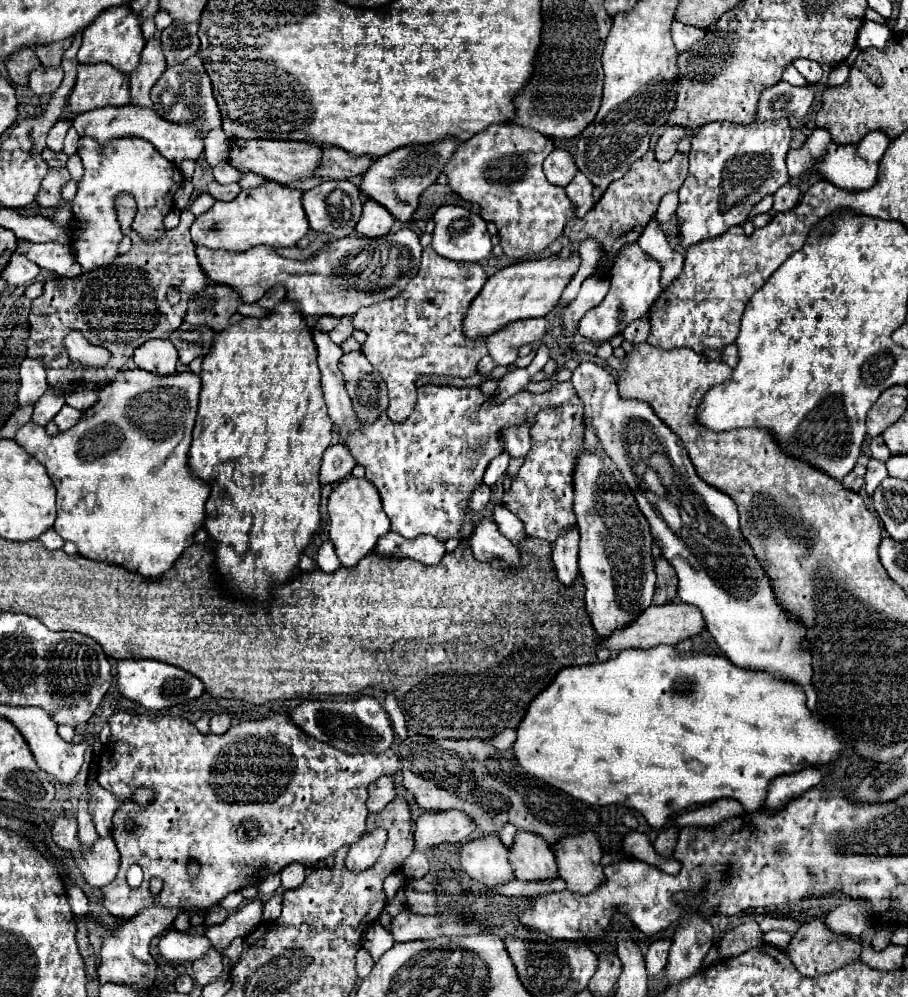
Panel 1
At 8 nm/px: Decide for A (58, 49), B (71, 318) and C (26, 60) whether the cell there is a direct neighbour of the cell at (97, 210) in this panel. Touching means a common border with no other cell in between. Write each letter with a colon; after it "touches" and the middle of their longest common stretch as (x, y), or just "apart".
A: apart
B: touches (150, 242)
C: apart

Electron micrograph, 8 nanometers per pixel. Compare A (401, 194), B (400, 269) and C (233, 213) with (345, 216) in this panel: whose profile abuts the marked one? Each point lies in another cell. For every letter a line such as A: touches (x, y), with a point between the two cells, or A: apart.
A: touches (360, 192)
B: touches (345, 236)
C: touches (304, 212)

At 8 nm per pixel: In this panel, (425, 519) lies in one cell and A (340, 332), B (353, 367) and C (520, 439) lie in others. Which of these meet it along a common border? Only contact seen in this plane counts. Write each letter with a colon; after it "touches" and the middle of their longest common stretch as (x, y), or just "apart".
A: touches (332, 339)
B: touches (351, 400)
C: touches (506, 430)

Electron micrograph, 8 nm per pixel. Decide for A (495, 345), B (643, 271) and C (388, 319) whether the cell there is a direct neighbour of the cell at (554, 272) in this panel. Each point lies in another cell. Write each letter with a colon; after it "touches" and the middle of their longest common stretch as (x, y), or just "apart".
A: touches (514, 321)
B: apart
C: touches (467, 310)

